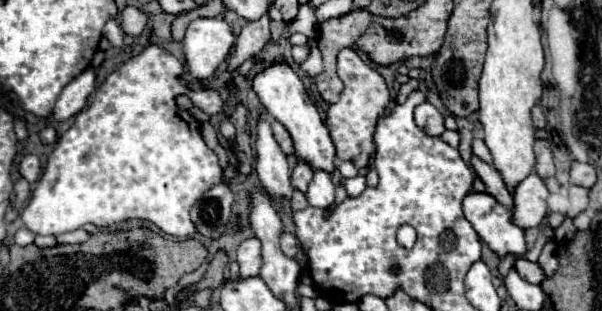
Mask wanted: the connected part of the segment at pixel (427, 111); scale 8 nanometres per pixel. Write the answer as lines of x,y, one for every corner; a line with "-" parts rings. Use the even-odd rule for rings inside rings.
425,101
425,103
415,107
415,123
429,135
437,135
439,137
445,131
443,115
429,101

